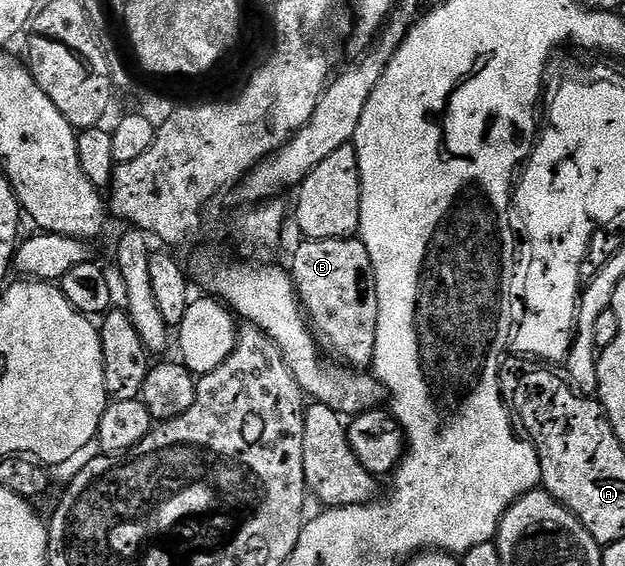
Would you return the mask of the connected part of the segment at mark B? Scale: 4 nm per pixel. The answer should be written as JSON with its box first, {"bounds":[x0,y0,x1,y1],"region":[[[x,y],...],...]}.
{"bounds":[288,236,378,371],"region":[[[357,236],[299,242],[288,272],[317,340],[325,348],[327,345],[341,364],[359,371],[369,370],[376,351],[378,296],[368,247]]]}

